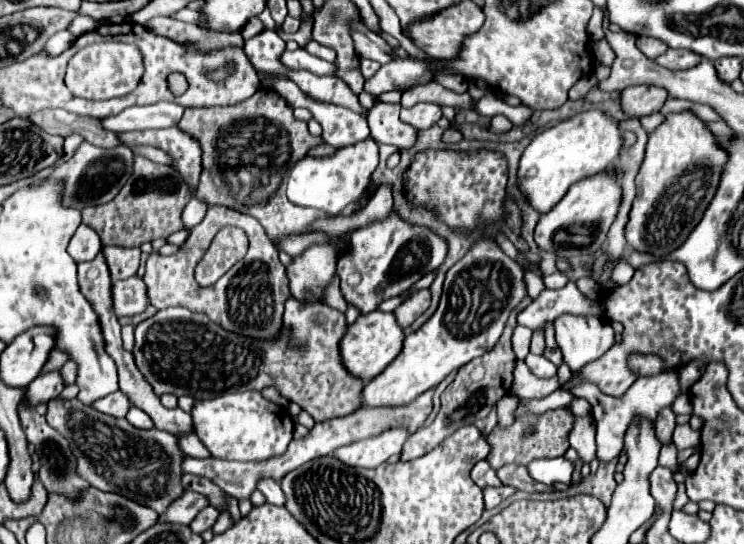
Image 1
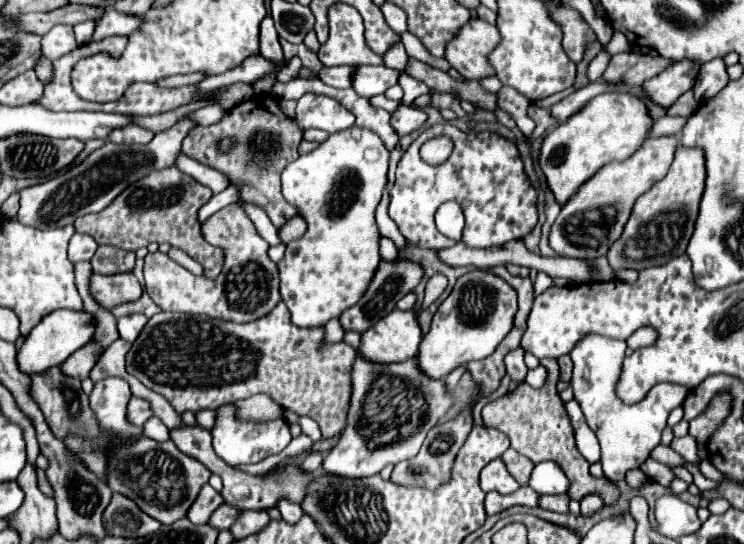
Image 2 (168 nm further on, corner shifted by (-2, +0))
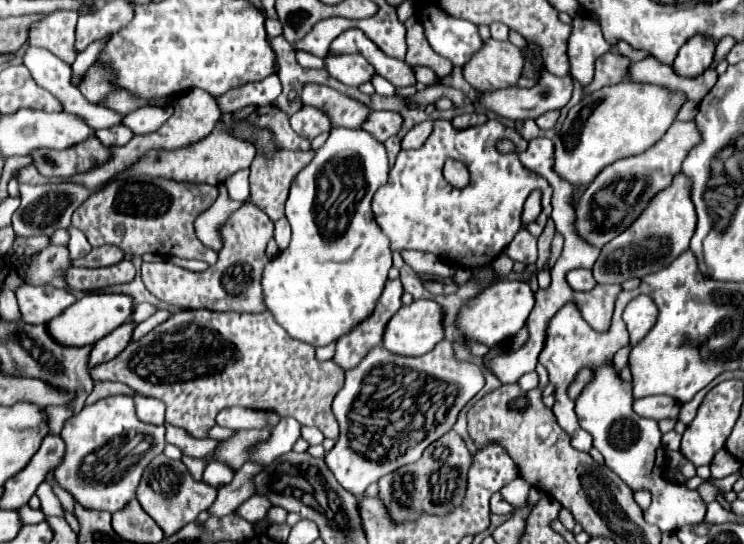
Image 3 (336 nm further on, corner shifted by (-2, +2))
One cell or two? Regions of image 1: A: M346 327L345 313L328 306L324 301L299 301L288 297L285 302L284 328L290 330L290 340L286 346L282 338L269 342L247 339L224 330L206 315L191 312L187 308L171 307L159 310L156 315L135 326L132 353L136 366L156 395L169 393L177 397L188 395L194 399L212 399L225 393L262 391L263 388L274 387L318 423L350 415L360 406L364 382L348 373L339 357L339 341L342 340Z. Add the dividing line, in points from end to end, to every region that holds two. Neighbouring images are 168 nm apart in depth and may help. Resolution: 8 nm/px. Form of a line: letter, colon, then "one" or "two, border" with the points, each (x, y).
A: one

